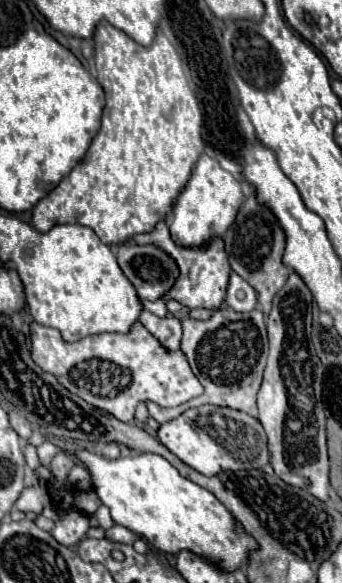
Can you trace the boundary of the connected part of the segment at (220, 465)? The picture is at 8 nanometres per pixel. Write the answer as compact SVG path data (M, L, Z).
M203 405L189 409L177 419L163 423L157 433L157 439L183 463L203 473L205 477L213 477L223 471L261 469L269 463L267 435L261 423L247 413L229 407Z

